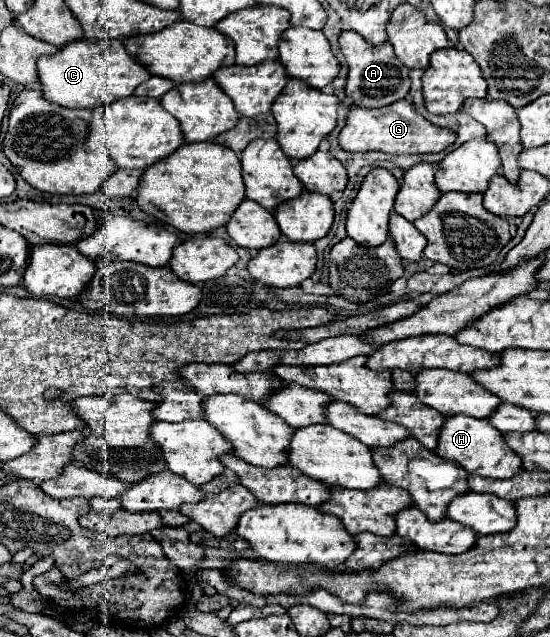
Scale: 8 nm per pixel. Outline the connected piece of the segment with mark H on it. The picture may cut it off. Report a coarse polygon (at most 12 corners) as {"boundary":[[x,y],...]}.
{"boundary":[[445,418],[435,452],[469,474],[511,478],[521,458],[487,420]]}

